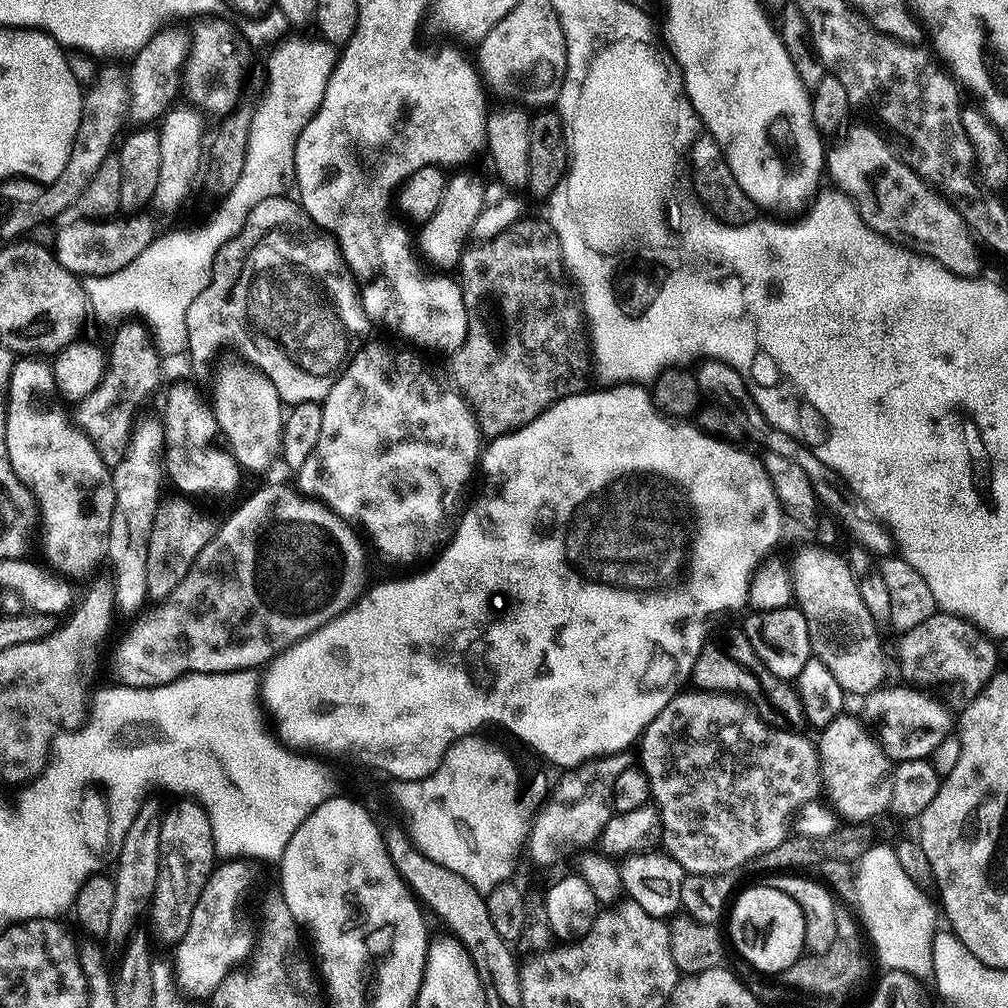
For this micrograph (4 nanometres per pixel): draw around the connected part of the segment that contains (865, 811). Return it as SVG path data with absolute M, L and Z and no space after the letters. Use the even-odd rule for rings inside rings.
M841 714L824 728L819 729L818 751L823 787L828 792L831 807L844 822L872 822L876 817L889 811L892 802L892 769L893 761L888 759L880 741L870 731L869 725L859 715Z

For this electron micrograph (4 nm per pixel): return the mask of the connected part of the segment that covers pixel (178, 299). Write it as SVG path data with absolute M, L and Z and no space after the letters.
M288 36L271 49L266 72L269 86L254 107L250 134L247 135L247 152L245 165L241 177L231 190L223 197L224 202L220 210L216 211L206 222L205 226L196 226L190 230L184 228L174 232L159 233L155 236L148 248L127 264L122 270L114 274L93 277L93 288L90 288L90 308L93 317L102 324L117 323L121 320L135 318L147 324L153 335L156 349L163 357L181 356L187 351L188 329L186 329L186 312L191 303L198 298L198 294L209 284L214 257L222 246L233 240L245 226L250 210L266 198L283 195L295 181L296 163L294 150L297 138L306 128L310 119L318 110L324 93L323 82L332 72L336 61L333 45L327 44L318 38L300 38Z

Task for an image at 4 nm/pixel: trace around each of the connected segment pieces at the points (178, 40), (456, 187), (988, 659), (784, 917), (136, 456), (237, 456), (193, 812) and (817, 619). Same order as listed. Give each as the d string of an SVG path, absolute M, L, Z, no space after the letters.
M180 24L165 25L154 38L131 57L132 68L128 73L128 103L130 116L136 122L156 122L177 103L176 95L182 92L184 66L188 63L191 35Z
M468 170L457 171L460 172L457 176L454 174L448 176L448 185L442 194L442 202L438 210L434 210L429 220L423 221L421 228L424 229L421 230L420 236L418 232L419 251L426 260L428 258L429 265L440 270L452 270L459 265L460 256L472 236L474 222L478 219L478 214L482 214L486 203L483 182L478 177L471 176L470 173L464 171Z
M937 610L930 618L926 618L926 622L914 626L914 630L903 633L899 639L896 656L900 659L901 674L908 679L905 681L924 690L931 689L933 684L945 692L943 695L953 705L970 703L975 696L980 695L986 682L990 682L998 670L996 648L992 645L995 643L963 616Z
M760 882L757 888L748 888L739 896L740 893L731 901L726 916L732 944L740 951L739 959L748 962L761 974L781 974L806 952L806 922L802 910L798 910L798 902L794 902L790 894L782 894L782 890L774 890L767 882Z
M141 419L133 429L129 437L129 446L124 455L123 462L112 471L112 485L114 486L115 504L114 513L111 515L110 530L108 531L105 555L112 566L110 573L115 590L116 612L126 616L137 615L143 604L147 603L148 591L146 590L146 561L149 553L150 534L155 531L156 506L158 504L158 492L160 490L160 476L164 474L163 467L158 464L159 456L162 456L164 443L164 427L159 420Z
M244 364L237 366L232 380L240 385L220 384L216 388L216 427L219 435L228 439L227 451L243 471L245 468L248 472L264 472L275 460L277 463L280 456L285 405L281 403L273 381Z
M180 798L173 808L165 811L161 822L160 873L150 903L150 910L155 914L151 931L160 939L176 944L185 936L191 911L217 864L216 834L208 811L195 798Z
M811 546L804 548L797 554L794 562L791 561L792 587L794 589L794 600L800 609L800 613L806 618L810 626L810 646L815 659L822 662L822 666L828 667L830 674L838 686L849 697L857 696L863 698L870 695L874 690L885 687L888 676L888 656L884 653L884 640L880 637L881 629L870 616L869 610L862 602L859 593L857 577L852 572L847 559L843 555L835 556L835 551L827 547Z

